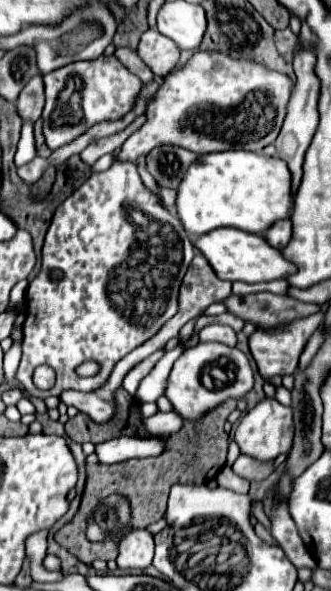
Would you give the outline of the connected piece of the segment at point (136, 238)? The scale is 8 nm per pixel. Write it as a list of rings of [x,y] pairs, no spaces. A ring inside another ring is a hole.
[[[114,159],[110,169],[92,173],[84,185],[60,203],[48,227],[42,247],[42,269],[26,291],[28,313],[24,319],[22,361],[16,379],[28,393],[40,399],[60,395],[68,389],[82,393],[98,391],[108,381],[114,365],[148,341],[178,311],[178,289],[192,257],[194,245],[182,229],[182,221],[178,221],[176,213],[162,207],[156,195],[144,187],[132,161]],[[50,271],[60,271],[62,277],[52,279]],[[88,359],[102,365],[98,377],[78,377],[76,367]],[[40,365],[48,365],[56,371],[56,385],[48,391],[40,391],[32,381],[32,373]]]

